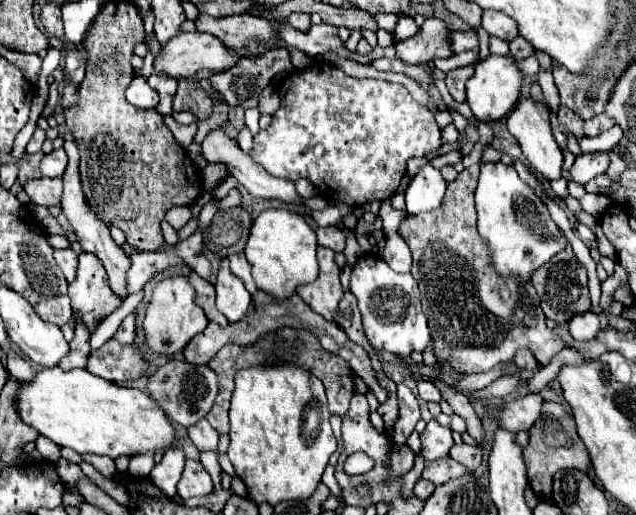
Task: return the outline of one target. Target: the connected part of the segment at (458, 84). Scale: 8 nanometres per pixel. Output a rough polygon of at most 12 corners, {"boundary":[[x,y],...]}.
{"boundary":[[460,66],[446,74],[446,88],[456,102],[466,100],[464,84],[474,66]]}

